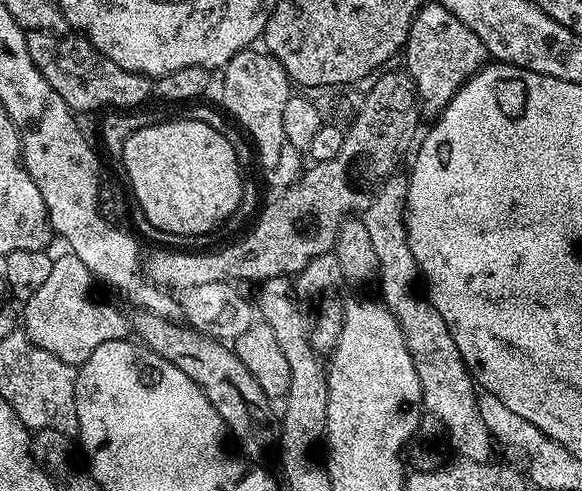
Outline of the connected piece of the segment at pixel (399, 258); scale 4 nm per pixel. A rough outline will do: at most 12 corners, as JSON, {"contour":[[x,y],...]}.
{"contour":[[404,177],[364,207],[380,301],[405,337],[424,409],[467,462],[494,457],[449,325],[417,295]]}

